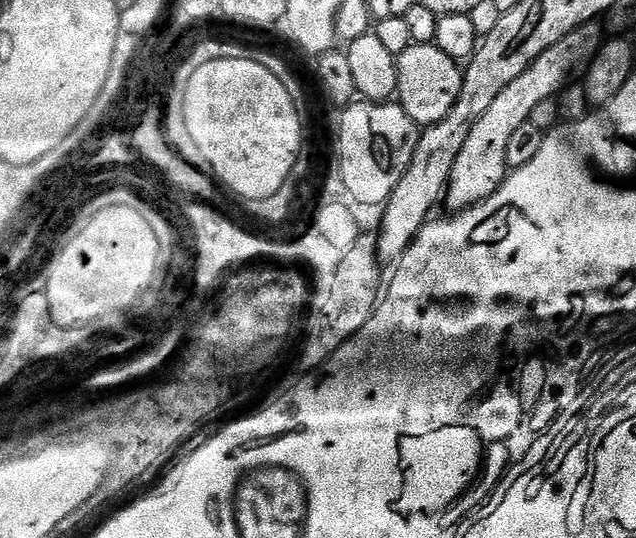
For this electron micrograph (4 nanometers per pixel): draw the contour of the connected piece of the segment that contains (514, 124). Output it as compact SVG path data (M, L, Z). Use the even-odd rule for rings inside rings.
M597 22L585 23L584 26L576 28L568 37L556 41L552 49L540 53L512 85L508 85L488 105L488 110L484 112L484 117L472 125L472 133L468 133L468 141L460 148L460 154L456 156L456 165L452 165L450 180L446 186L444 204L446 203L447 212L457 213L467 211L480 201L492 197L496 189L505 181L508 168L504 161L508 140L512 137L512 132L520 125L530 122L532 109L540 105L540 101L548 101L561 96L567 87L577 84L590 68L591 61L603 42L604 34L598 28Z

